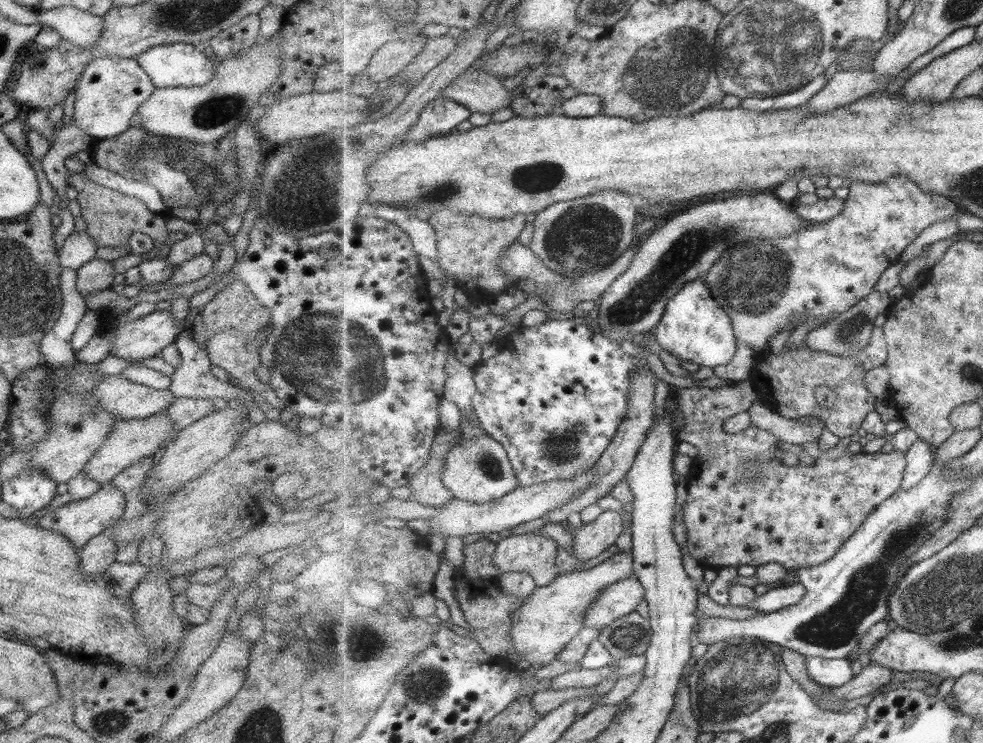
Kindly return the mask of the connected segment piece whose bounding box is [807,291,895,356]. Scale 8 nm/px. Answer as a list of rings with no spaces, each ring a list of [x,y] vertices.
[[[874,291],[868,294],[862,302],[854,305],[854,308],[843,312],[836,319],[817,327],[807,336],[807,344],[816,351],[823,351],[834,355],[853,356],[858,355],[867,348],[868,342],[873,340],[876,329],[876,320],[882,314],[888,315],[891,307],[895,304],[890,292],[880,293]]]

